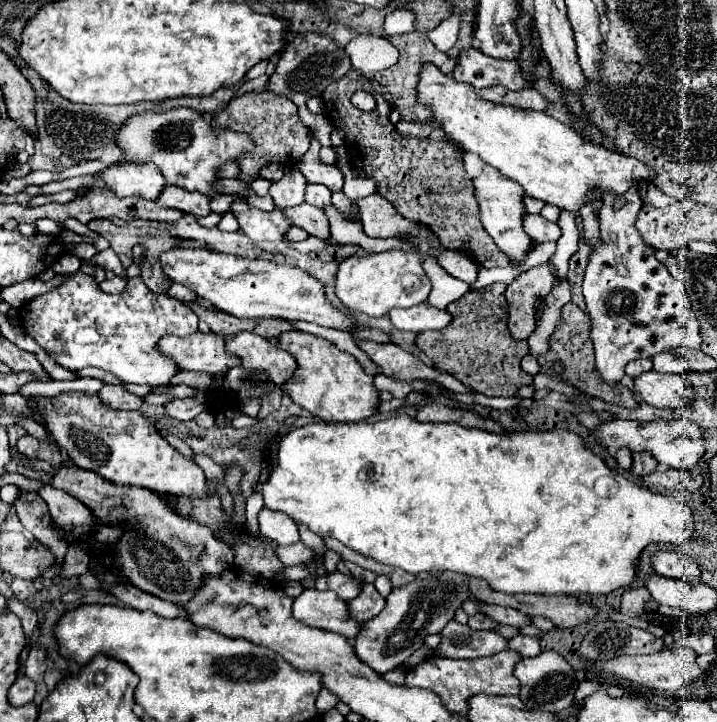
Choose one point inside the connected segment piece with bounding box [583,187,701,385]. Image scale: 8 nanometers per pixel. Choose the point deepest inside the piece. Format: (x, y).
(637, 308)

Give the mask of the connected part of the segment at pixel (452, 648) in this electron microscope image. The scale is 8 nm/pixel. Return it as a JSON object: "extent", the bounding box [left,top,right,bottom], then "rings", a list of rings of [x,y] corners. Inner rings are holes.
{"extent":[435,621,507,659],"rings":[[[449,621],[439,633],[441,643],[435,655],[449,659],[477,659],[507,649],[507,639],[495,631],[473,631],[469,625]]]}

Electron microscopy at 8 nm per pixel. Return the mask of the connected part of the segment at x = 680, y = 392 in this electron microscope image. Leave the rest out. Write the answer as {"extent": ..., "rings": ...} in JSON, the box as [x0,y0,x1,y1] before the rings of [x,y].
{"extent":[631,371,693,409],"rings":[[[647,371],[633,379],[631,391],[641,403],[663,409],[675,409],[688,405],[693,400],[693,385],[685,375],[677,373]]]}

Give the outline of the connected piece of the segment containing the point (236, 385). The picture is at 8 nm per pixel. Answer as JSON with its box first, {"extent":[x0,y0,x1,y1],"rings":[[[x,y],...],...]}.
{"extent":[223,331,297,401],"rings":[[[241,331],[233,337],[227,337],[225,349],[241,359],[241,365],[229,369],[223,379],[225,393],[235,401],[249,399],[249,397],[263,397],[263,395],[271,393],[273,389],[283,385],[293,375],[293,371],[297,367],[295,357],[291,353],[275,347],[269,339],[263,339],[255,333],[249,333],[249,331]]]}

